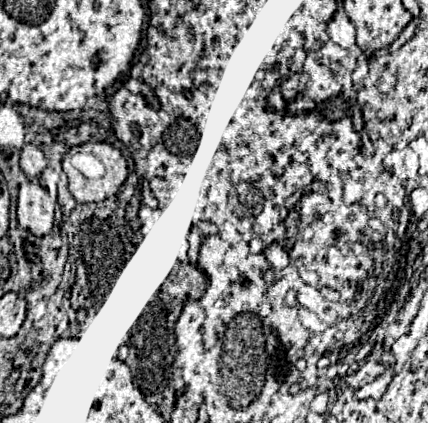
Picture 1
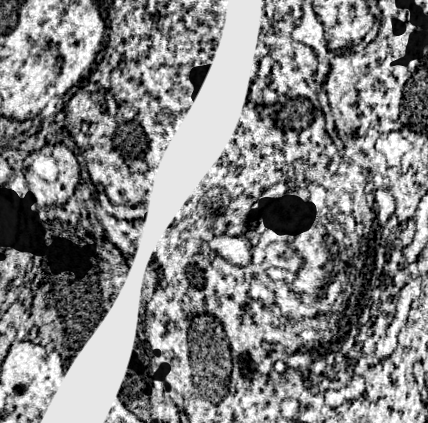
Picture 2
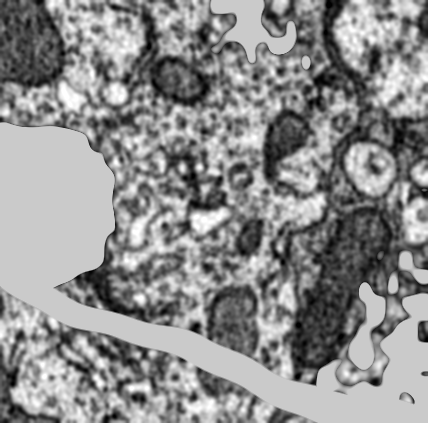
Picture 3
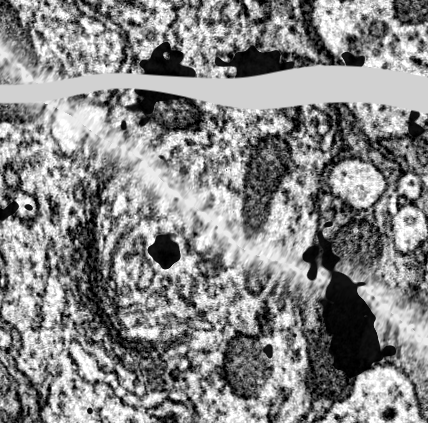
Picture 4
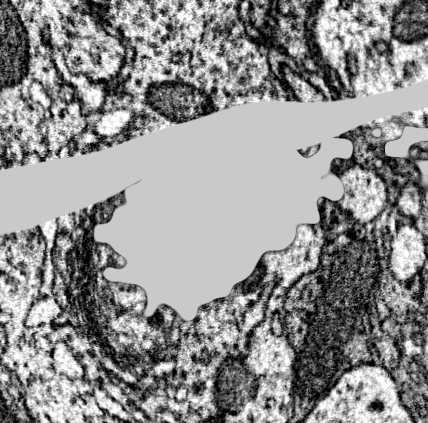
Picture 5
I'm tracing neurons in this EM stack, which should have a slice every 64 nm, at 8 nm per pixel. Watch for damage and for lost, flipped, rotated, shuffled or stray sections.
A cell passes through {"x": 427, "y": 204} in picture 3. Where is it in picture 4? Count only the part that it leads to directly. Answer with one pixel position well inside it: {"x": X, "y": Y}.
{"x": 411, "y": 227}

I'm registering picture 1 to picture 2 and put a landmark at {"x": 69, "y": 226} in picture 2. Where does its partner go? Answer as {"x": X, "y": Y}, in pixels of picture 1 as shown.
{"x": 105, "y": 219}

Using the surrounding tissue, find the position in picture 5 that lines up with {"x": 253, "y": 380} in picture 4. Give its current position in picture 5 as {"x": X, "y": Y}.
{"x": 239, "y": 400}

